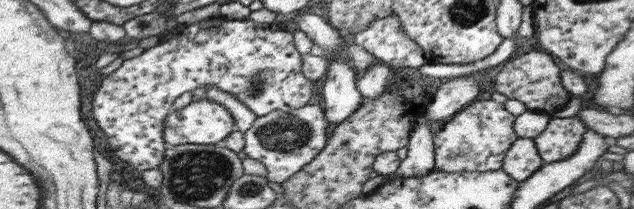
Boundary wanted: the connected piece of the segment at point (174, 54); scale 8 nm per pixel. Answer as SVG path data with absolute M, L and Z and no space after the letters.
M222 16L204 20L203 22L197 22L190 26L182 25L174 27L173 30L164 36L157 45L144 50L140 55L124 60L113 73L102 78L101 85L92 101L92 112L95 120L97 121L97 125L106 136L108 147L114 152L114 156L128 163L131 167L136 168L138 171L160 168L160 166L164 164L164 160L166 160L165 132L167 116L172 112L172 106L174 106L176 98L178 98L180 94L188 92L188 90L191 90L194 93L197 90L204 92L204 90L208 87L217 86L226 92L230 92L230 94L234 94L238 100L244 102L244 104L246 104L250 110L256 112L259 117L269 115L274 111L290 112L291 110L308 106L308 104L310 104L310 100L312 100L312 96L316 93L316 82L310 80L309 77L305 75L304 60L300 52L296 50L296 46L294 46L294 36L292 33L293 31L287 31L280 23L277 22L260 24L250 19L230 20Z

